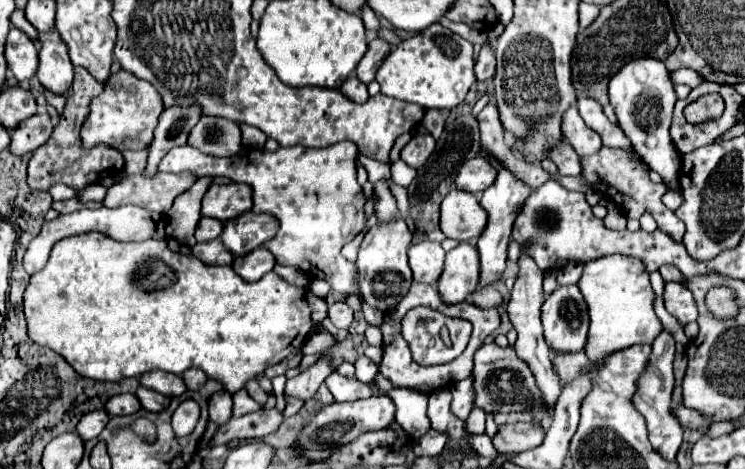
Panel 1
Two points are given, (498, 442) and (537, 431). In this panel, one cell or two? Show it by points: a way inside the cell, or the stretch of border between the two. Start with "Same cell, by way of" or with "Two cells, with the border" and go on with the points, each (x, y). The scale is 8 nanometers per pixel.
Same cell, by way of (502, 446)

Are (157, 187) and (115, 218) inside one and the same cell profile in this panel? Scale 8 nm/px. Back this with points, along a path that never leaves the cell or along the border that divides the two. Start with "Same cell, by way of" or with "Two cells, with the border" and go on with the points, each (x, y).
Two cells, with the border (104, 206), (108, 208), (117, 208), (122, 207), (123, 205), (131, 204), (143, 207), (144, 210), (152, 211), (155, 215), (165, 215)

